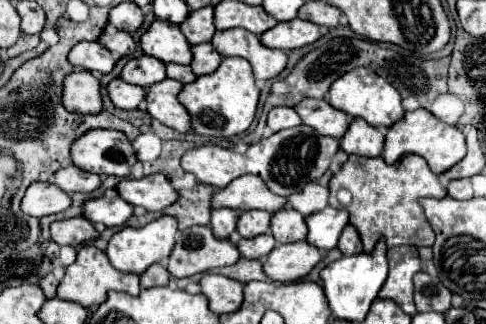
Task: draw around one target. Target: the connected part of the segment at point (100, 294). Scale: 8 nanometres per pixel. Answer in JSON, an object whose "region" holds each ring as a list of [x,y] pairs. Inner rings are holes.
{"region":[[[81,245],[77,261],[65,269],[65,277],[57,289],[57,297],[81,303],[83,307],[91,307],[91,305],[101,305],[107,297],[107,291],[111,291],[111,289],[125,291],[129,295],[139,295],[139,291],[141,291],[139,289],[139,275],[123,273],[123,271],[115,269],[101,249],[97,249],[93,245]]]}

